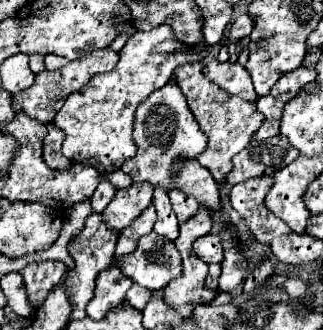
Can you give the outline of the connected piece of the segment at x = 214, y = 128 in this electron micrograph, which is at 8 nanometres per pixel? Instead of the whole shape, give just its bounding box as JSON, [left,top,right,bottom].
[173,62,263,182]

